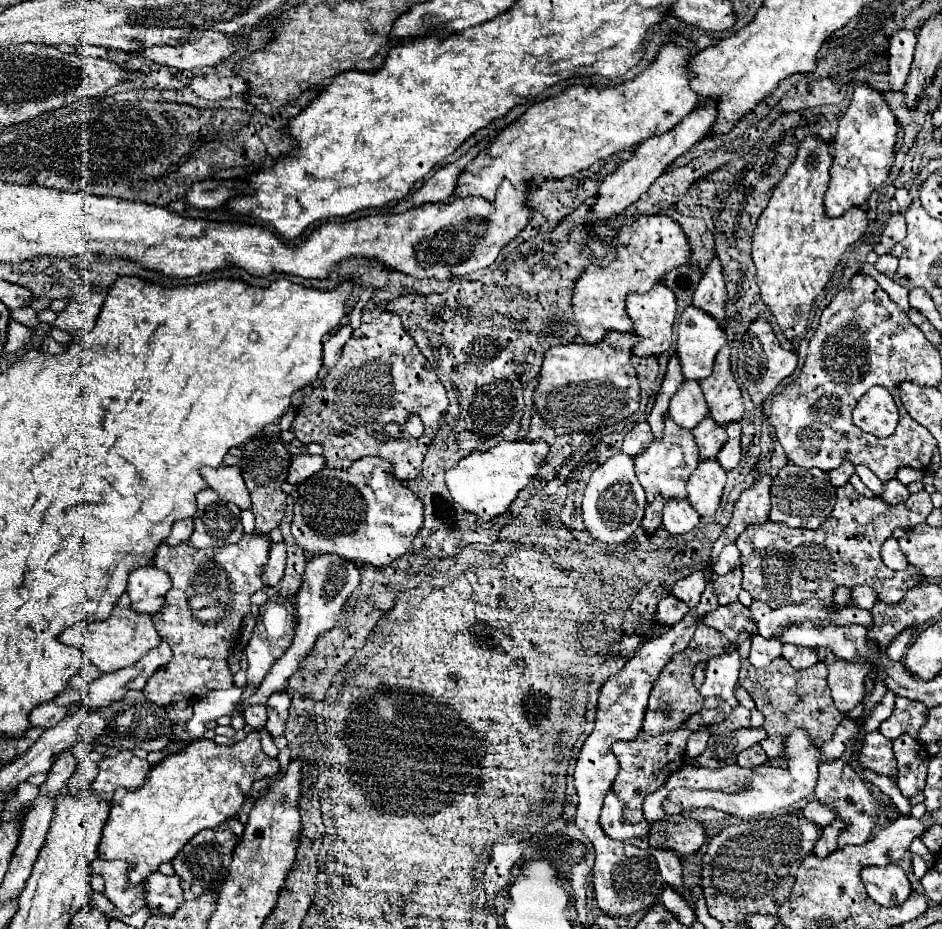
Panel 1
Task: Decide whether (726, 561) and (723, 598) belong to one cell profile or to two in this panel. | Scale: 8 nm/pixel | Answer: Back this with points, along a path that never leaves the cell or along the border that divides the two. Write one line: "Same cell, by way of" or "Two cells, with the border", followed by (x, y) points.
Two cells, with the border (712, 575), (728, 573), (731, 572), (735, 567), (741, 567)

